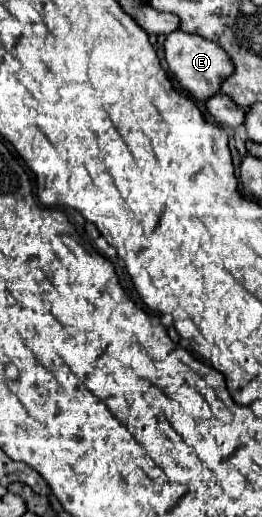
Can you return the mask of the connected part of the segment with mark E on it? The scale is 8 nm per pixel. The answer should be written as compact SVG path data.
M175 31L169 33L165 39L165 59L169 65L171 75L175 77L175 81L191 93L193 99L197 101L207 101L213 95L217 95L221 91L221 83L225 79L229 79L235 71L235 65L231 61L231 57L227 55L227 51L223 47L219 47L213 41L207 41L199 35L191 35L185 31Z

